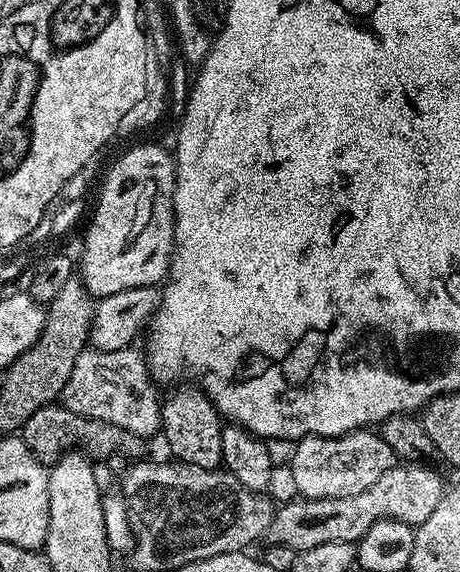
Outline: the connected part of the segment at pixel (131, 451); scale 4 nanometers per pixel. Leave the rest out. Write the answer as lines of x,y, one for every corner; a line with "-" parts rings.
49,403
43,405
38,411
34,411
34,415
30,415
30,419
26,419
22,436
26,447
30,447
32,454
45,467
55,465
59,457
69,452
70,447
87,453
93,459
112,457
115,453
121,453
124,457
132,457
128,459
140,459
145,456
145,438
105,421
95,421
89,417
77,417
75,413
71,413
60,403

